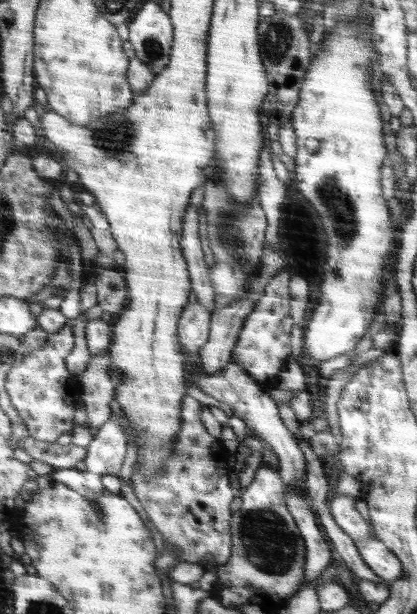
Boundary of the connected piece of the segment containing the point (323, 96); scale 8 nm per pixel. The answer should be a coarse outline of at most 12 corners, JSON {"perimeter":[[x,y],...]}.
{"perimeter":[[335,28],[291,113],[328,241],[299,361],[366,336],[396,247],[370,30]]}

